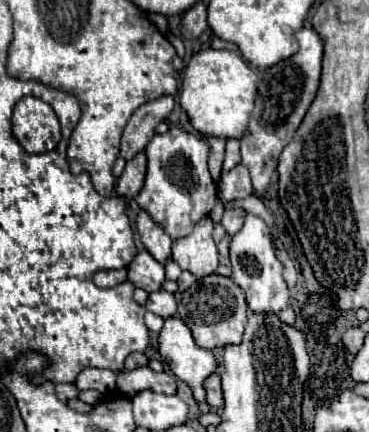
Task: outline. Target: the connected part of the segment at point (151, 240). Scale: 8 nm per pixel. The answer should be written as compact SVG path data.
M144 209L136 217L136 229L140 233L140 239L142 239L144 247L154 255L156 261L164 263L170 257L170 247L172 247L170 235Z

